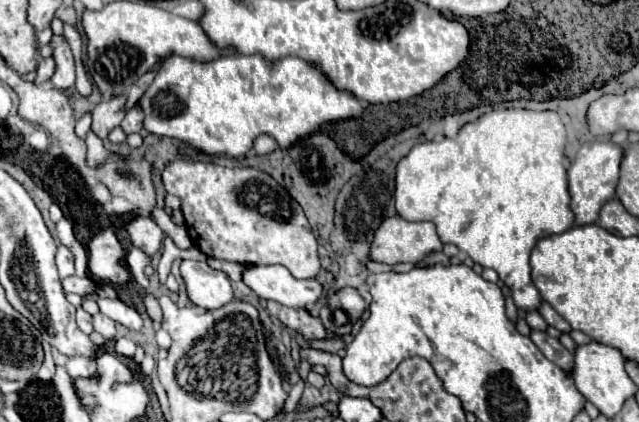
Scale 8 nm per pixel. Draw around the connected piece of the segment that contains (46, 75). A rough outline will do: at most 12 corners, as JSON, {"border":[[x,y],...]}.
{"border":[[51,57],[39,61],[39,73],[33,83],[49,81],[55,63]]}

